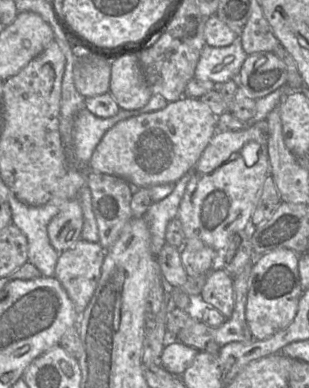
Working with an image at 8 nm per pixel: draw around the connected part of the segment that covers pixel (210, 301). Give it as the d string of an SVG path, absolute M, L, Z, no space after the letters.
M217 267L207 274L206 282L200 293L200 299L208 306L217 309L228 319L234 309L234 288L232 277Z

